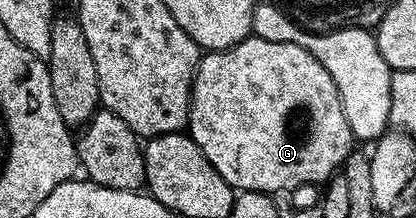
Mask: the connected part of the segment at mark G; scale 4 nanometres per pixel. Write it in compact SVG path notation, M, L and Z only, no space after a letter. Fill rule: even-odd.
M255 34L243 39L238 45L228 48L227 51L210 51L201 58L200 64L196 66L196 79L192 83L192 104L188 110L186 131L192 136L198 149L202 149L202 153L210 161L210 165L214 165L214 169L218 169L218 173L237 192L277 193L276 191L292 191L295 187L308 187L311 183L327 184L328 180L343 168L344 159L354 147L354 136L350 125L346 125L346 113L342 109L342 101L338 89L334 85L334 77L330 77L330 73L326 73L323 65L302 45L283 43L282 41L266 41Z

